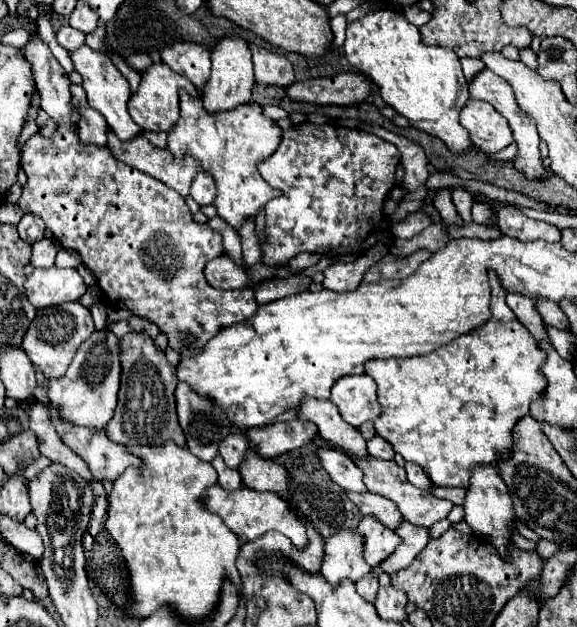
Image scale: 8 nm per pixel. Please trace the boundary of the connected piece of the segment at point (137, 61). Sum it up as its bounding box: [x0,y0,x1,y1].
[126,54,152,72]

